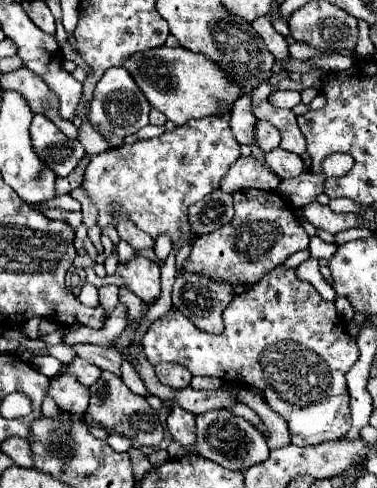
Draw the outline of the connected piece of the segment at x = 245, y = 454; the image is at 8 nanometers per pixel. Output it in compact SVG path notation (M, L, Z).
M227 410L203 412L203 414L197 414L195 420L197 420L197 446L195 446L195 450L199 456L209 458L229 470L245 470L253 464L267 460L269 446L267 446L265 438L259 432L255 432L253 424L249 424L247 420L233 416Z

